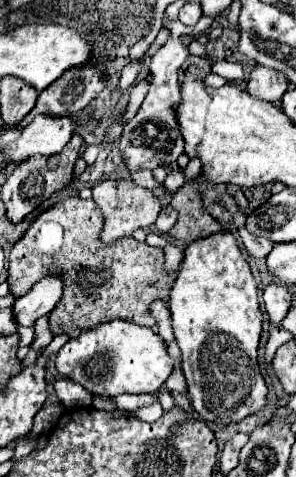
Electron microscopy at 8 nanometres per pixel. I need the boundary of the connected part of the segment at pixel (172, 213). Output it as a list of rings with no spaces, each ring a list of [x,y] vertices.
[[[166,206],[160,210],[160,214],[154,222],[154,228],[158,234],[166,234],[174,226],[174,222],[176,222],[176,210],[172,206]]]

